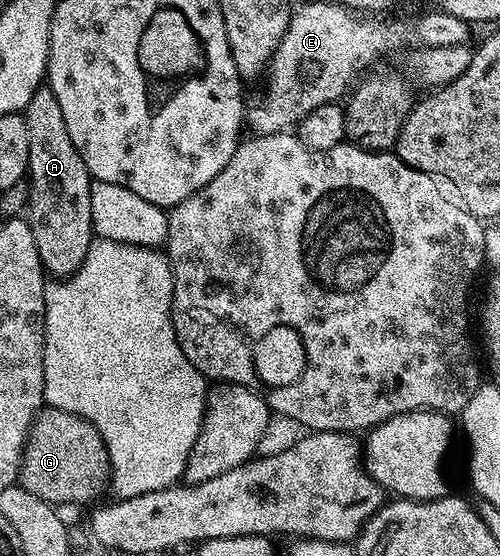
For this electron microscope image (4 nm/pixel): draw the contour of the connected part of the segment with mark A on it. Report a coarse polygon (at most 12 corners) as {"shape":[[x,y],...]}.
{"shape":[[28,100],[28,221],[51,277],[84,264],[92,181],[60,103]]}

